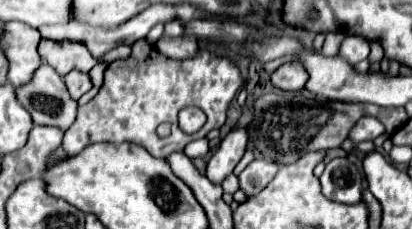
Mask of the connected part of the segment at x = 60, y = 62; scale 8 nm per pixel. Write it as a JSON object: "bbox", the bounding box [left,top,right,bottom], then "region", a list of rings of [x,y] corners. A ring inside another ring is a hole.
{"bbox":[40,39,96,75],"region":[[[42,39],[40,41],[40,57],[50,67],[54,67],[60,75],[70,73],[72,69],[90,71],[96,65],[96,59],[88,53],[88,49],[84,45],[72,43],[72,41]]]}

